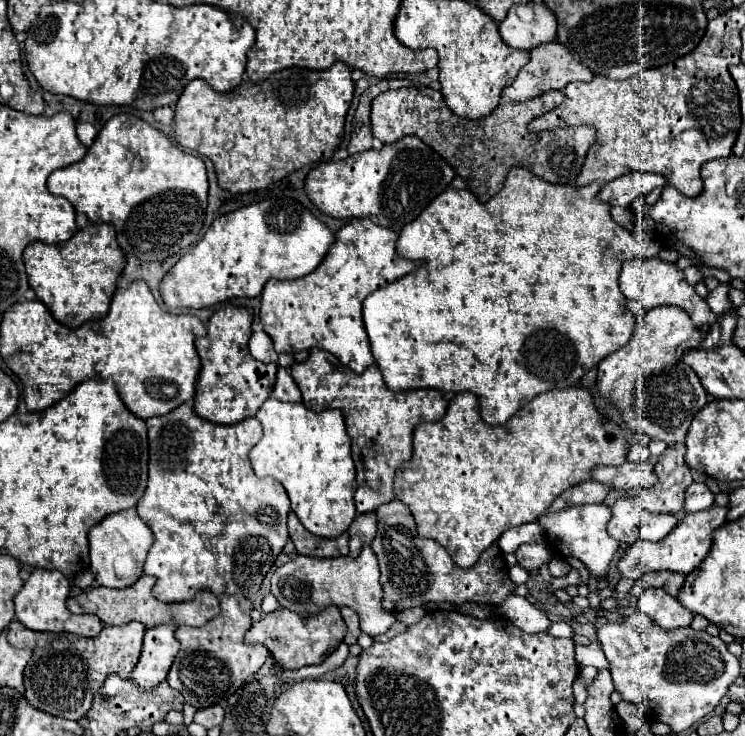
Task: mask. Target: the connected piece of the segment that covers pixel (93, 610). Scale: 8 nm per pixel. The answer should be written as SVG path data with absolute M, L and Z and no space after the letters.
M142 575L132 587L126 587L126 589L92 587L92 589L82 591L76 597L70 597L68 599L68 609L72 613L78 613L78 615L84 615L84 613L96 615L106 625L126 625L130 621L140 621L146 629L162 625L162 623L202 627L212 617L216 617L218 611L220 611L218 597L212 595L210 591L200 591L194 597L194 601L186 601L186 603L162 603L162 601L158 601L158 599L152 597L152 587L154 587L154 577L150 577L150 575Z

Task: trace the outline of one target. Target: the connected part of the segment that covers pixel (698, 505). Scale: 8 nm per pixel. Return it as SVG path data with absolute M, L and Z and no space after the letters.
M692 483L686 489L686 497L684 497L684 511L702 511L712 507L714 503L714 495L712 491L706 487L706 483Z

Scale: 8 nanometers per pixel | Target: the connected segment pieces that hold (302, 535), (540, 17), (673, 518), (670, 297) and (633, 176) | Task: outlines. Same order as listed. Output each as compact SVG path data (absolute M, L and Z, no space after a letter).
M288 513L288 527L290 527L290 539L294 541L294 547L300 555L310 555L310 557L348 555L348 535L346 533L340 537L334 537L334 539L324 539L324 537L312 535L298 521L296 513Z
M530 1L510 7L506 19L498 25L500 35L512 49L530 51L556 39L556 19L544 3Z
M624 497L612 505L608 535L626 545L634 545L642 537L660 541L678 525L678 521L676 513L652 513L644 509L636 497Z
M658 257L624 261L622 271L620 271L620 291L626 295L626 299L638 301L646 313L649 311L648 309L654 309L658 305L676 305L676 307L684 309L690 315L690 319L694 321L696 327L710 325L710 323L714 323L714 319L718 319L706 307L706 301L696 295L694 287L688 285L684 273L674 263L666 263L666 261L658 259Z
M628 171L622 177L616 177L608 181L600 191L598 199L610 203L610 205L622 205L628 207L636 197L650 193L654 187L664 187L666 179L656 173L644 173L644 171Z

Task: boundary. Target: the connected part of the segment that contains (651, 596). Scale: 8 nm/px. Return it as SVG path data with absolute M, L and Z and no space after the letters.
M662 589L644 591L644 595L638 598L637 608L666 631L678 629L678 627L688 627L694 617L690 611L686 611L686 607L680 605L678 599L670 597Z

